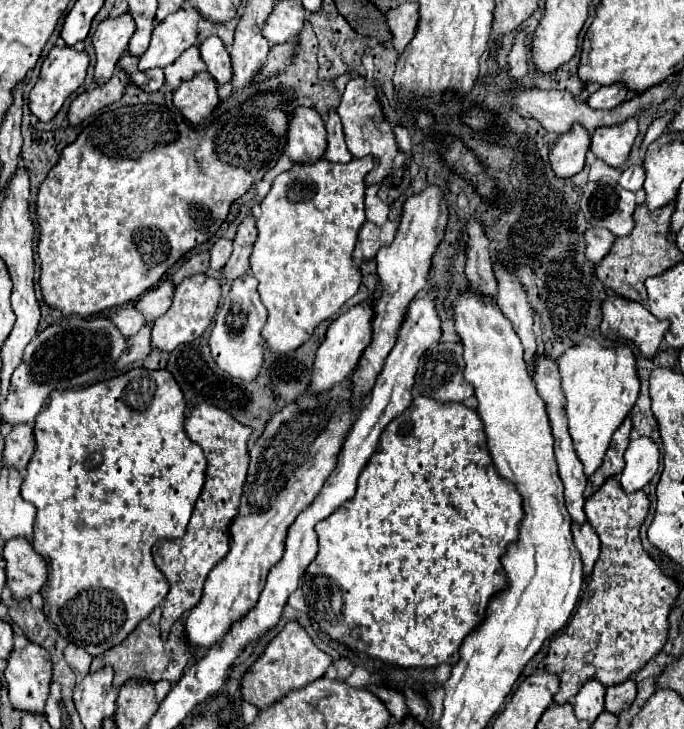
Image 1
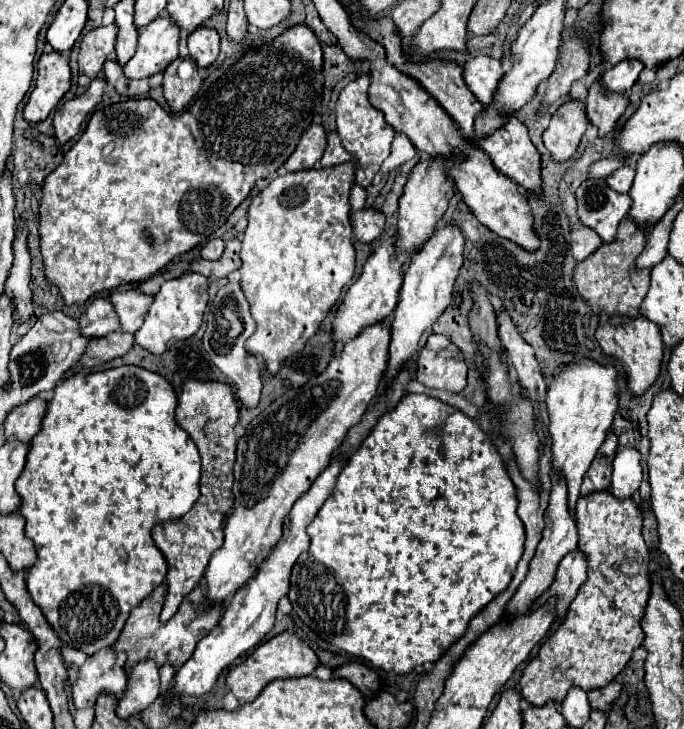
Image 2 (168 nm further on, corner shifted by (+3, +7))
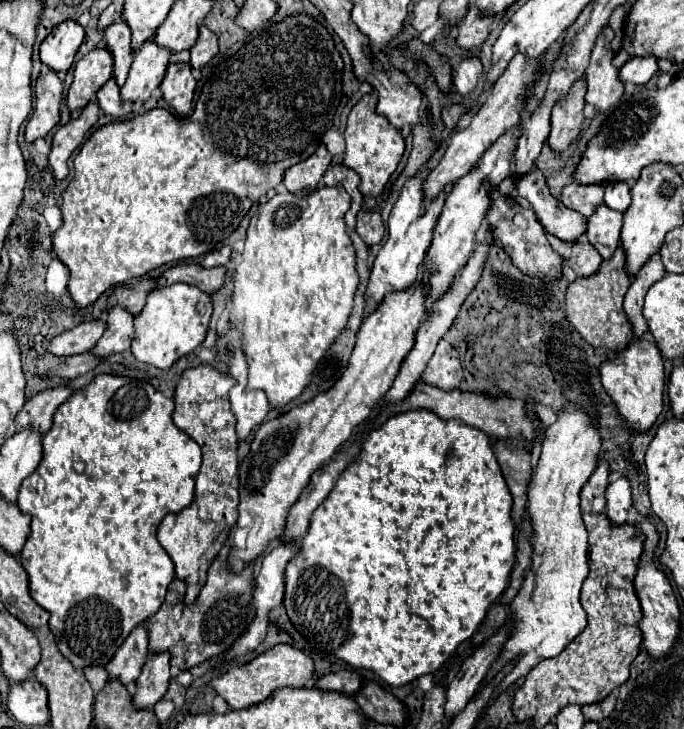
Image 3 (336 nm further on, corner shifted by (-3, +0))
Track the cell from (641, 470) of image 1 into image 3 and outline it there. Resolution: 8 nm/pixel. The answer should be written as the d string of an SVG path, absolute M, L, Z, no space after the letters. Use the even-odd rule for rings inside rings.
M622 476L606 488L606 514L612 526L622 526L628 520L628 510L632 508L630 482Z

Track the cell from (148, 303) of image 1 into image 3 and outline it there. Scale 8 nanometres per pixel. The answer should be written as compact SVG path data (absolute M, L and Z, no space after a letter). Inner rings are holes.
M120 306L112 308L106 316L106 334L100 336L98 346L94 346L92 352L102 358L116 352L124 352L130 348L132 338L134 338L134 316Z

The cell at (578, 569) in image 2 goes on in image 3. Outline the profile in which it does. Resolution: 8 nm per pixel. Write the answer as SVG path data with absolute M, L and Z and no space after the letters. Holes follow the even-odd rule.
M572 404L558 416L558 420L552 426L546 428L546 434L542 440L542 454L534 468L532 480L528 484L526 510L528 510L528 518L532 524L532 538L530 538L532 566L530 566L530 572L526 574L526 580L524 580L518 596L510 602L510 610L512 610L510 624L514 626L510 632L510 640L506 640L506 644L502 644L502 656L498 656L498 660L494 660L490 672L482 680L482 684L488 684L490 680L496 678L496 674L504 668L504 664L514 662L514 668L500 680L496 694L500 694L508 686L512 686L518 678L524 678L538 662L558 656L586 628L586 612L582 610L582 604L580 604L580 588L588 576L588 534L584 528L582 514L580 514L580 490L588 482L590 474L596 468L598 450L600 450L600 434L596 430L596 426L588 420L586 412L578 410Z

